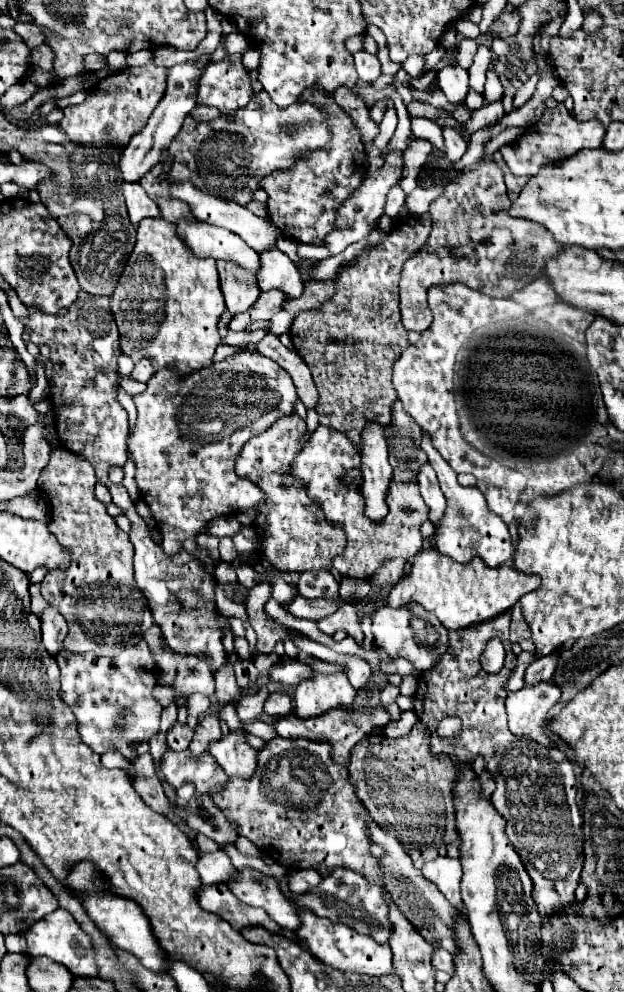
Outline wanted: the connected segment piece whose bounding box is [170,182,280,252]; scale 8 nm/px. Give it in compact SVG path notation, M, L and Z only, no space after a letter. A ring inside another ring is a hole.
M174 182L170 186L170 192L172 192L174 198L184 200L192 208L192 214L198 220L208 222L208 224L214 224L214 226L222 226L222 228L238 234L256 252L266 252L268 248L274 248L276 246L276 240L278 240L280 232L278 232L278 228L274 228L274 224L270 224L270 218L260 218L260 216L252 214L248 208L244 208L244 206L238 206L234 202L226 202L226 200L216 198L216 196L210 196L210 194L204 194L204 192L196 190L192 182Z

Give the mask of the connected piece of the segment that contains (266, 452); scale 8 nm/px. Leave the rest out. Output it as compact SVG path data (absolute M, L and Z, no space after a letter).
M298 416L282 418L274 422L274 426L270 426L264 434L250 438L236 458L238 476L250 478L266 492L266 504L256 506L260 514L254 520L260 544L258 552L264 554L270 564L274 564L274 568L282 572L330 568L332 558L338 556L346 546L342 530L326 524L322 510L310 502L304 486L290 476L290 464L294 462L296 452L302 450L304 440L308 440L304 420L300 420Z

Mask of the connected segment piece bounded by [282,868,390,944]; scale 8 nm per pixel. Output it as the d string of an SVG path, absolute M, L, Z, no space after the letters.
M338 868L332 874L328 874L320 882L320 886L316 886L312 892L302 894L302 896L294 896L292 892L288 892L286 882L282 882L282 892L284 892L286 898L294 898L300 906L306 906L306 908L314 910L318 916L324 916L324 918L330 918L334 922L342 922L346 926L352 926L362 934L370 934L380 944L388 942L388 934L390 934L388 908L386 908L386 904L384 904L384 900L380 896L380 888L376 884L366 882L362 878L362 874L358 874L354 870Z

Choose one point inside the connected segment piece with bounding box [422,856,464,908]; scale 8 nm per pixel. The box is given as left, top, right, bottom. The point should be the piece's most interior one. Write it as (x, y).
(446, 873)

